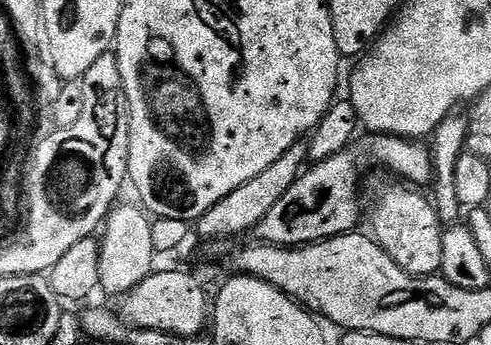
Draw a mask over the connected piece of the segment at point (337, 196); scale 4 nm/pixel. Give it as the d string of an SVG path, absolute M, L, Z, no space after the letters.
M381 133L379 135L364 135L360 142L349 144L347 148L324 161L318 161L309 164L301 172L300 176L290 183L289 189L270 211L266 211L261 221L257 222L254 233L259 240L267 241L271 245L304 245L310 241L321 241L326 237L337 237L339 233L351 233L357 228L360 221L360 209L352 205L356 193L360 189L360 172L367 165L381 165L384 169L389 169L392 173L397 173L397 178L411 183L416 187L424 187L432 180L432 150L423 140L410 137L393 136L390 133Z

